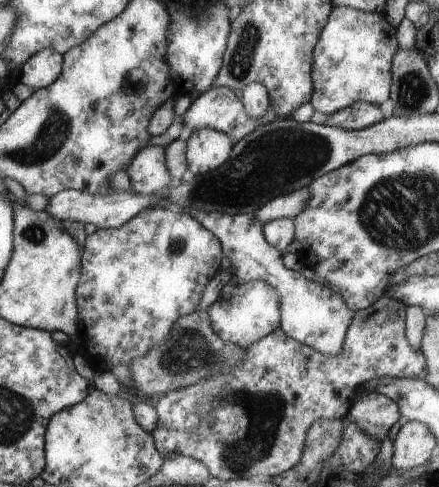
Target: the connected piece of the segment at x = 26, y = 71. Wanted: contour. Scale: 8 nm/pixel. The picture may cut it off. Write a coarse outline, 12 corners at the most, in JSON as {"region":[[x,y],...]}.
{"region":[[42,49],[20,67],[18,80],[34,90],[59,80],[63,55]]}

